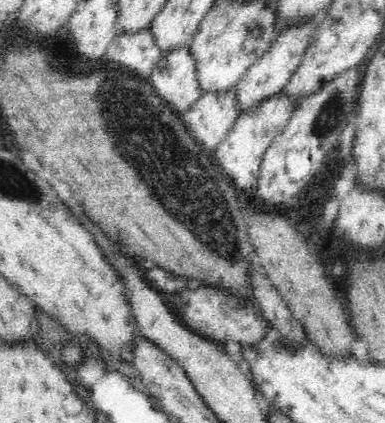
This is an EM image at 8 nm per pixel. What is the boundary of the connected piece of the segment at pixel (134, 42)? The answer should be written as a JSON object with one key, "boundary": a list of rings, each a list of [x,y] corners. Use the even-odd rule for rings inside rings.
{"boundary":[[[147,28],[137,33],[118,33],[105,57],[129,69],[136,77],[148,80],[162,55],[153,33]]]}

